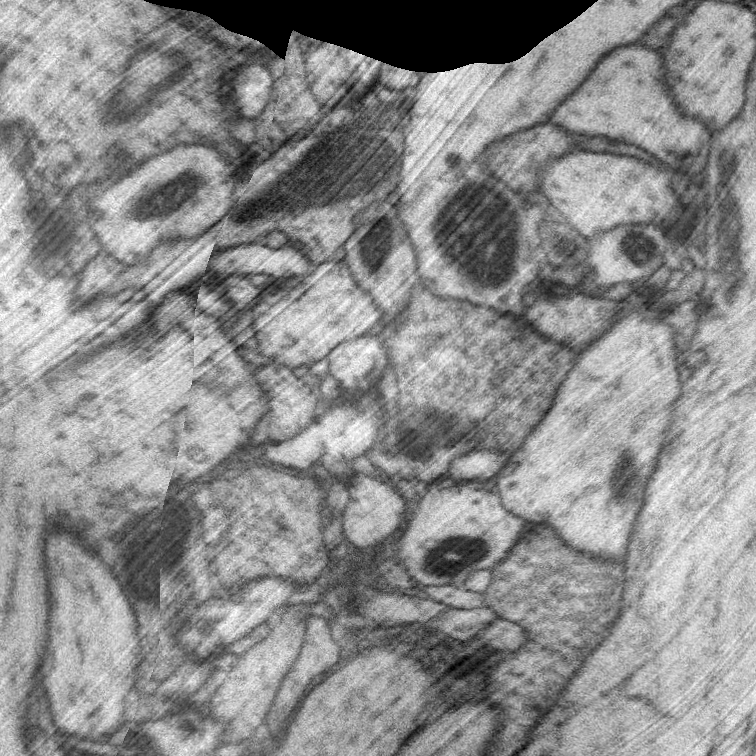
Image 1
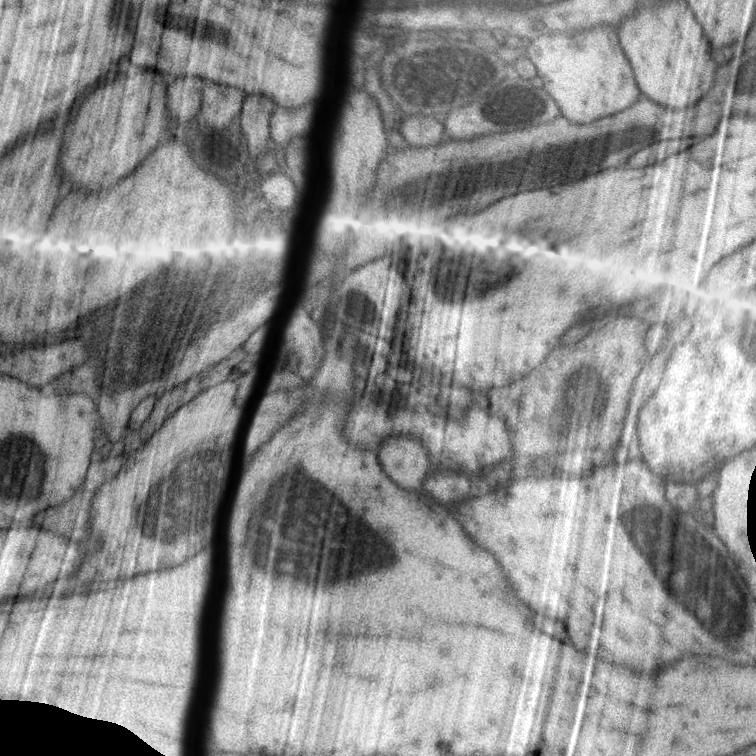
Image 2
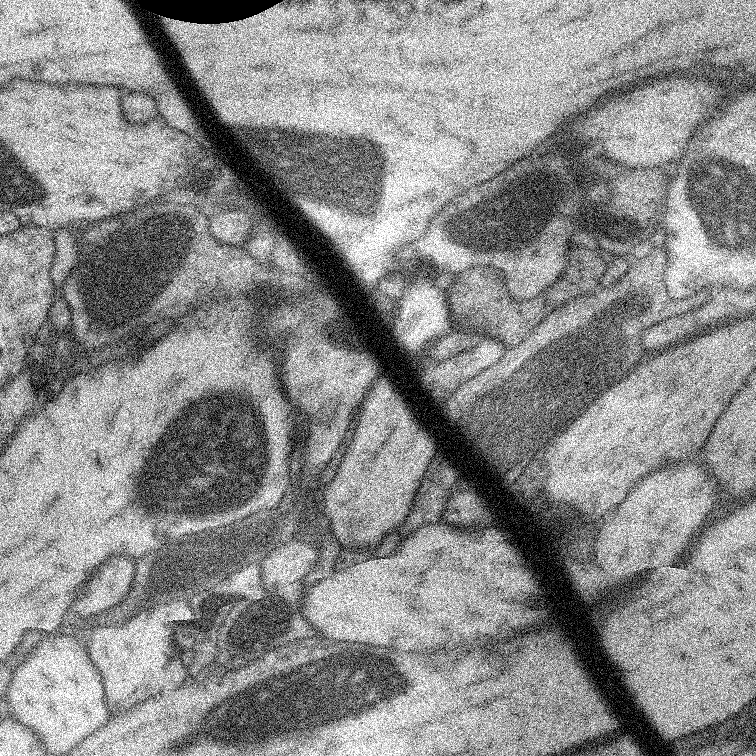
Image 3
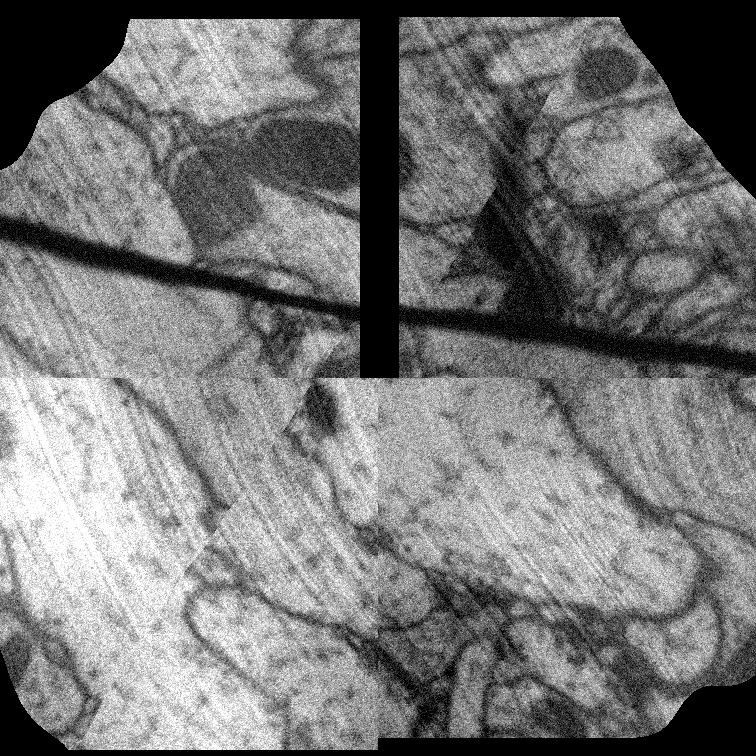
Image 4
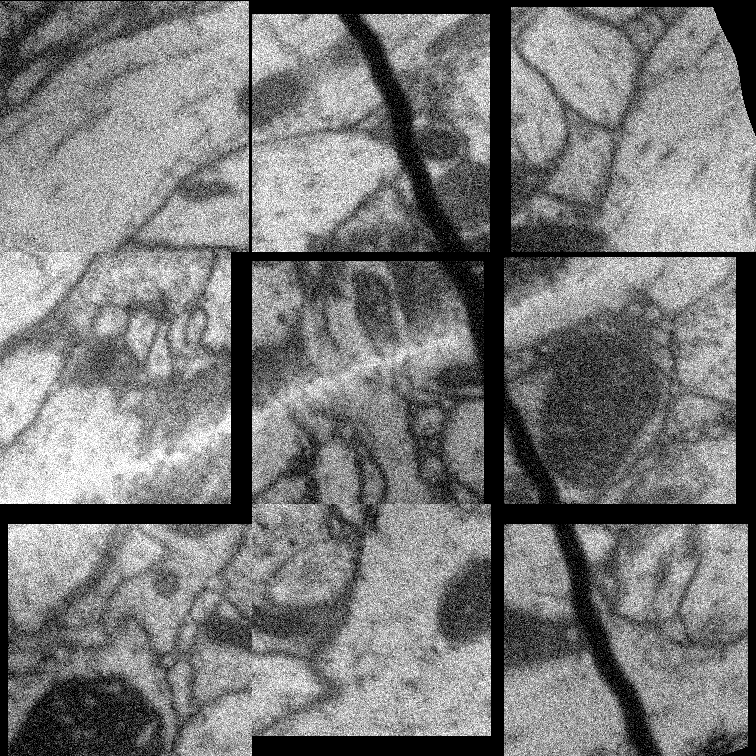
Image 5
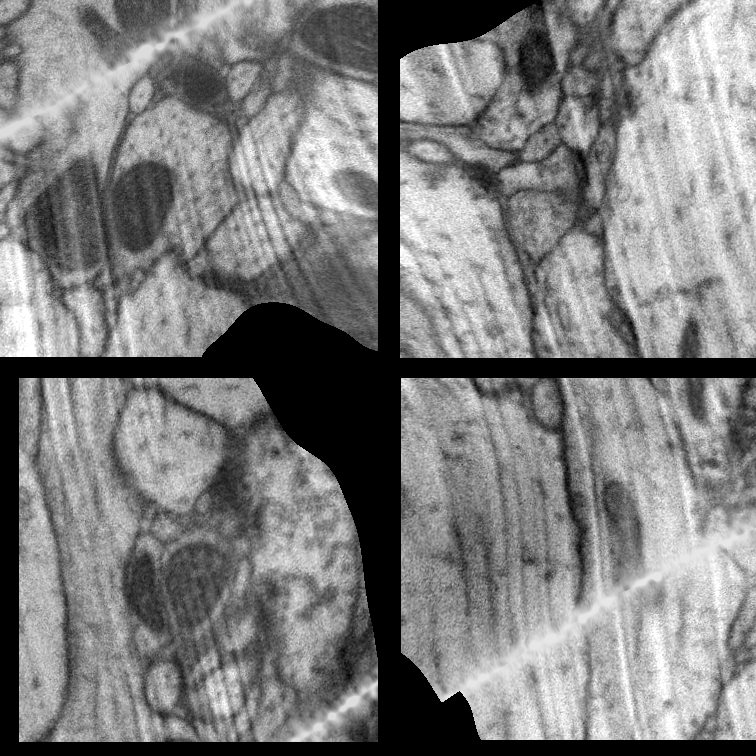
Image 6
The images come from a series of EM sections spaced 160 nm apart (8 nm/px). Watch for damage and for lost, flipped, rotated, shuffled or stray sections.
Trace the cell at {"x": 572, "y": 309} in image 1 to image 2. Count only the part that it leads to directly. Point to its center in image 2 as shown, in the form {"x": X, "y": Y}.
{"x": 422, "y": 131}

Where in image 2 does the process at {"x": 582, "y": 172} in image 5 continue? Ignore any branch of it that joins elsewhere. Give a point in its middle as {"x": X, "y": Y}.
{"x": 653, "y": 153}

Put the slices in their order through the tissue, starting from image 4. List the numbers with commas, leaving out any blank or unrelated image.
4, 6, 2, 3, 5, 1

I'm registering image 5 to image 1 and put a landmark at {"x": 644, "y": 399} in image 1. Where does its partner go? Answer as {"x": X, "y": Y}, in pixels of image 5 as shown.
{"x": 325, "y": 153}

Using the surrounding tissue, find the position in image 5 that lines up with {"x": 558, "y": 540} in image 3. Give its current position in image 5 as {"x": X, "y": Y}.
{"x": 113, "y": 337}

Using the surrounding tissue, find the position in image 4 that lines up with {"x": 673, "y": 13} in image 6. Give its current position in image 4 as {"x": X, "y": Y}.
{"x": 692, "y": 635}

